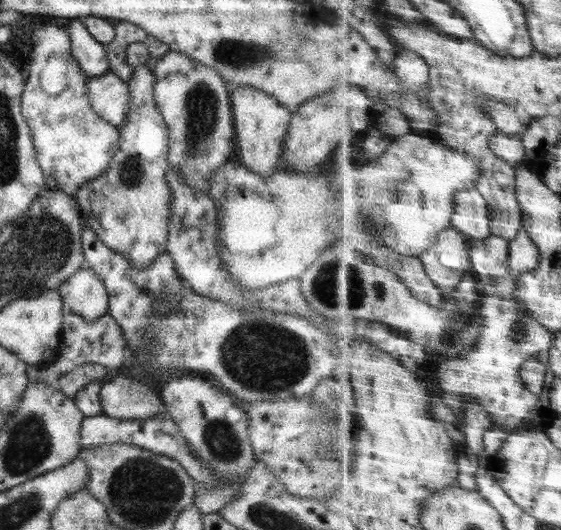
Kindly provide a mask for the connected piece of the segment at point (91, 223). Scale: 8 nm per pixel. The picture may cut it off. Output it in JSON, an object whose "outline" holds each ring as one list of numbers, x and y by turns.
{"outline":[[147,65,134,66,133,75,127,82,129,86,129,113,125,123,118,127,119,153,109,164,108,170,98,179,93,179,75,194,76,202,85,216,85,227,91,229,109,249,125,255,135,267,149,265,155,257,166,252,169,230,169,218,172,193,166,184,168,169,169,133,163,115,157,110,153,88,155,88,155,75]]}

